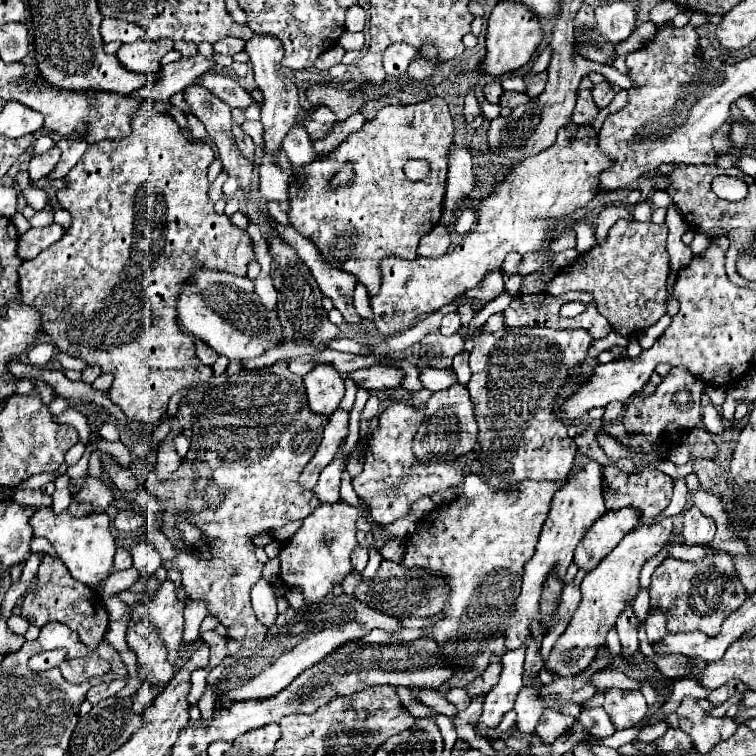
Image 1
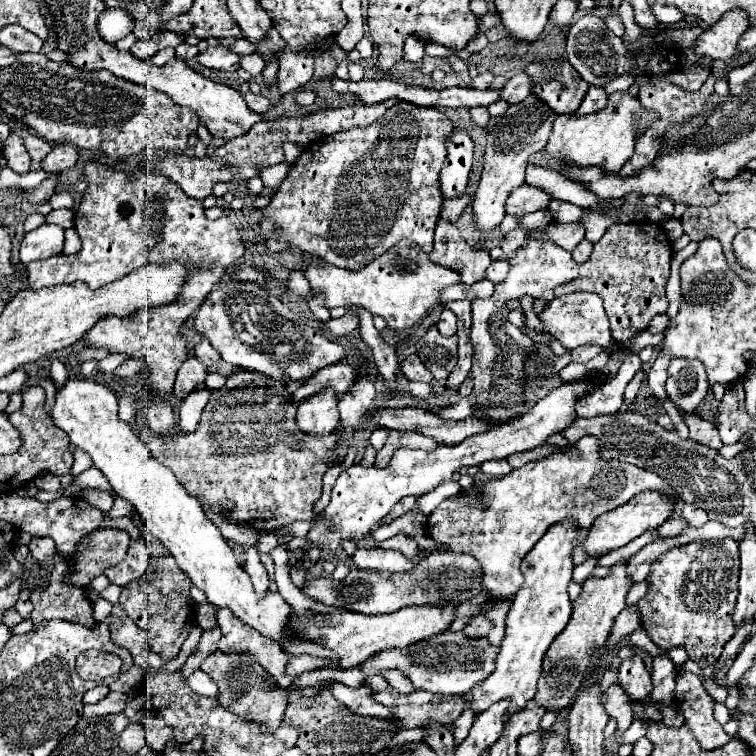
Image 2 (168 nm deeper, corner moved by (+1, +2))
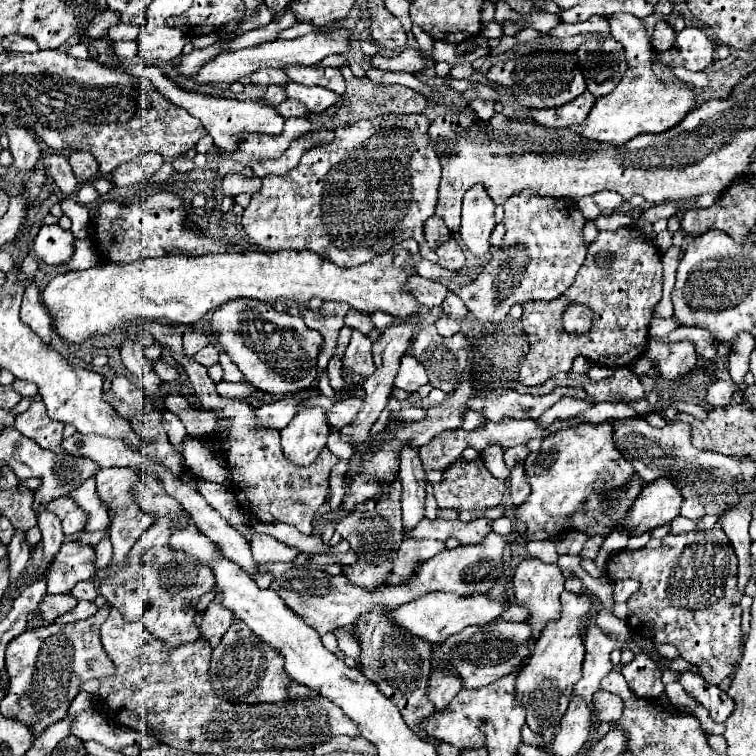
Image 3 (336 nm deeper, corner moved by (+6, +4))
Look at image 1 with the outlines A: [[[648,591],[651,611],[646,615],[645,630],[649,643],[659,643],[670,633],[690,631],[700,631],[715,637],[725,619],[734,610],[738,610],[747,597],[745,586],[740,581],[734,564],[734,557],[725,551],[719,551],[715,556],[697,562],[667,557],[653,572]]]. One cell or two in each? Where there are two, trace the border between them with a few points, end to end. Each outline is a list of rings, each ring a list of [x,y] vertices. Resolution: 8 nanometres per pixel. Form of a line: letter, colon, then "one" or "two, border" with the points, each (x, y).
A: two, border (651, 610), (658, 608), (664, 613), (665, 627), (669, 633)

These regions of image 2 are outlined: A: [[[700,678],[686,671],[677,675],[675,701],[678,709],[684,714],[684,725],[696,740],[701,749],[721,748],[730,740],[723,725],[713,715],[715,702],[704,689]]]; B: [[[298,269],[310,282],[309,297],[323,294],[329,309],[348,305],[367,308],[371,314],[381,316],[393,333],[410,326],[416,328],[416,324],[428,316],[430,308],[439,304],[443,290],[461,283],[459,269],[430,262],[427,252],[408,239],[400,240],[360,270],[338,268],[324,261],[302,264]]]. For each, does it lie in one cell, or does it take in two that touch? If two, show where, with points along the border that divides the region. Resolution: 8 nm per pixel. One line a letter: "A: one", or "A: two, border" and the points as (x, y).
A: one
B: one

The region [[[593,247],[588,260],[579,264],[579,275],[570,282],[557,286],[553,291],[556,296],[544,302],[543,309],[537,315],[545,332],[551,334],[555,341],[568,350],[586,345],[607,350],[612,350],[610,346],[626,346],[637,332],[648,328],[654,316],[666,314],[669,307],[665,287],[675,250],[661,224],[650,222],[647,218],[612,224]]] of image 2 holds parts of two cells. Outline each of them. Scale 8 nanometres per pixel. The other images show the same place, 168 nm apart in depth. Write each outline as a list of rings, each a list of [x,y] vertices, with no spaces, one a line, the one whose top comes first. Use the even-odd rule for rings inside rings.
[[[643,218],[612,224],[593,247],[588,260],[579,264],[579,275],[557,286],[553,293],[556,296],[573,292],[598,294],[603,301],[613,340],[618,346],[626,346],[637,332],[648,328],[654,316],[666,314],[668,310],[665,287],[675,254],[673,242],[668,240],[661,224]]]
[[[573,292],[555,296],[544,302],[543,309],[537,315],[545,332],[552,335],[555,341],[565,349],[573,350],[579,346],[594,345],[607,350],[616,347],[609,328],[609,321],[603,308],[603,301],[598,294],[590,292]]]

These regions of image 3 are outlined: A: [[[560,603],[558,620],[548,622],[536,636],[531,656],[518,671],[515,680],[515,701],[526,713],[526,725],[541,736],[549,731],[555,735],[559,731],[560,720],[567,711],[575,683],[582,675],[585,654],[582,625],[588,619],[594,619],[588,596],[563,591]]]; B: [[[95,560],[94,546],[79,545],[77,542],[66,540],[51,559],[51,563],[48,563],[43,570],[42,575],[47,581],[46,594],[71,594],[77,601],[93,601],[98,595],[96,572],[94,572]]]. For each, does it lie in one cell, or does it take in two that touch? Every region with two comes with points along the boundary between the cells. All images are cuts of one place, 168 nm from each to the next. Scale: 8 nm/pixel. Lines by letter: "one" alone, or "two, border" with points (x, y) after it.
A: one
B: two, border (94, 577), (79, 581), (70, 590), (70, 593)

